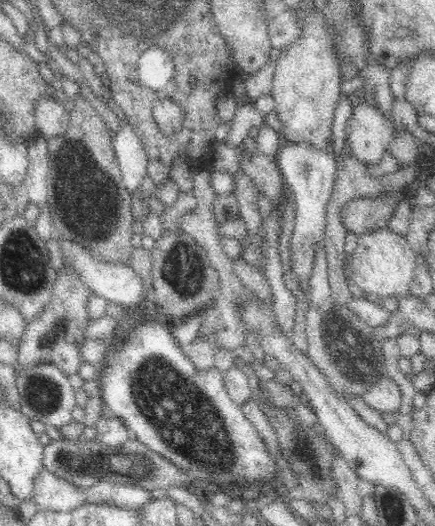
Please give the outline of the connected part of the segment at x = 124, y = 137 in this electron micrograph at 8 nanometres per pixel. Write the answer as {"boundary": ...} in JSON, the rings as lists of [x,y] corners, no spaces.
{"boundary":[[[121,116],[121,131],[113,137],[113,146],[123,183],[127,191],[132,193],[140,187],[142,178],[147,175],[150,159],[142,141],[123,116]]]}

